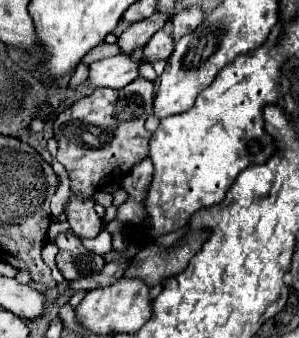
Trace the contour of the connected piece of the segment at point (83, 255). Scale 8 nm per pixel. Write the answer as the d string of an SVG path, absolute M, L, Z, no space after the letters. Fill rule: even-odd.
M58 234L56 244L60 248L56 264L66 280L76 280L80 276L100 272L106 264L102 256L88 252L74 234Z

